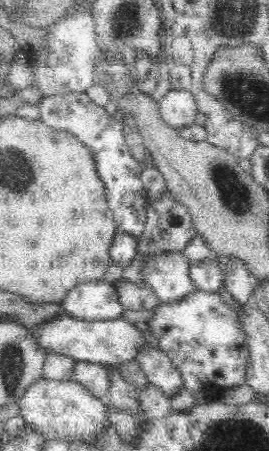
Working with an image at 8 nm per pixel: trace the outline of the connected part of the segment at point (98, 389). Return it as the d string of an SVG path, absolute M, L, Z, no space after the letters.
M76 361L73 370L73 380L83 384L97 398L105 400L109 394L109 379L108 366L87 361Z

